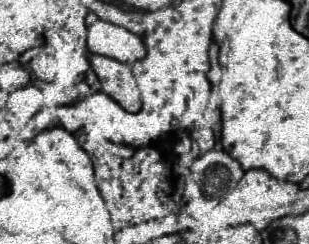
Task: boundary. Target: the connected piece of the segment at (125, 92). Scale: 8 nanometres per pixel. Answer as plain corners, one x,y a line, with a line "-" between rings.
91,57
93,69
103,83
103,91
117,101
125,111
137,113
143,107
141,91
137,87
133,67
109,57

